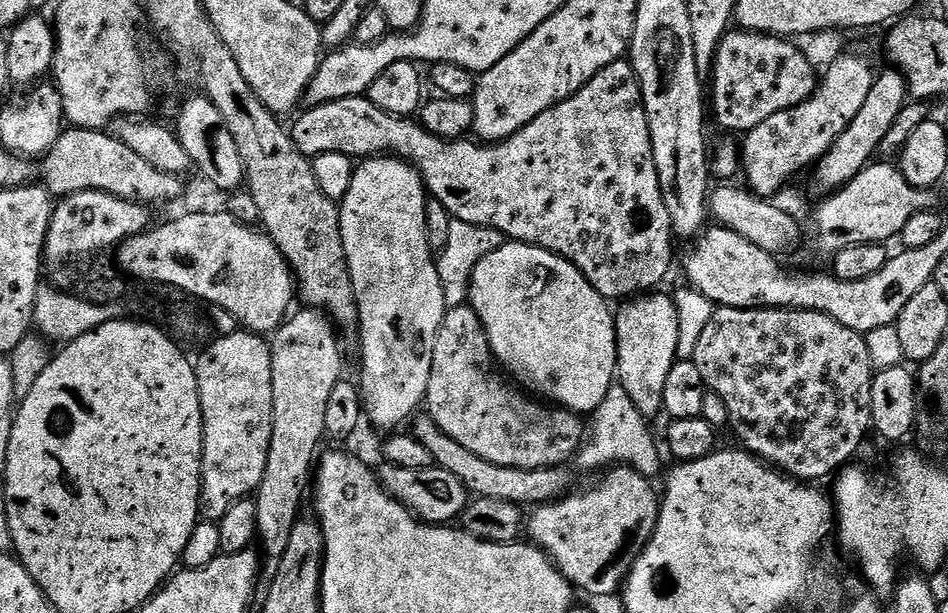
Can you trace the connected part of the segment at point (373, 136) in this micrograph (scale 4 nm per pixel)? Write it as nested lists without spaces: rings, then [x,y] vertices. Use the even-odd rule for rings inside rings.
[[[367,95],[313,104],[305,109],[305,112],[301,111],[295,117],[297,120],[290,124],[292,141],[304,156],[315,158],[337,152],[353,158],[375,157],[381,154],[401,157],[404,153],[404,118],[392,116],[379,109]]]

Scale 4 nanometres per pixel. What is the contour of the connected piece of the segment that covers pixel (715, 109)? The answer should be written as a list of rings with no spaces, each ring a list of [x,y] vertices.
[[[729,30],[717,46],[710,82],[711,115],[716,115],[726,131],[747,134],[772,114],[811,99],[817,90],[818,72],[791,39],[764,32]]]

